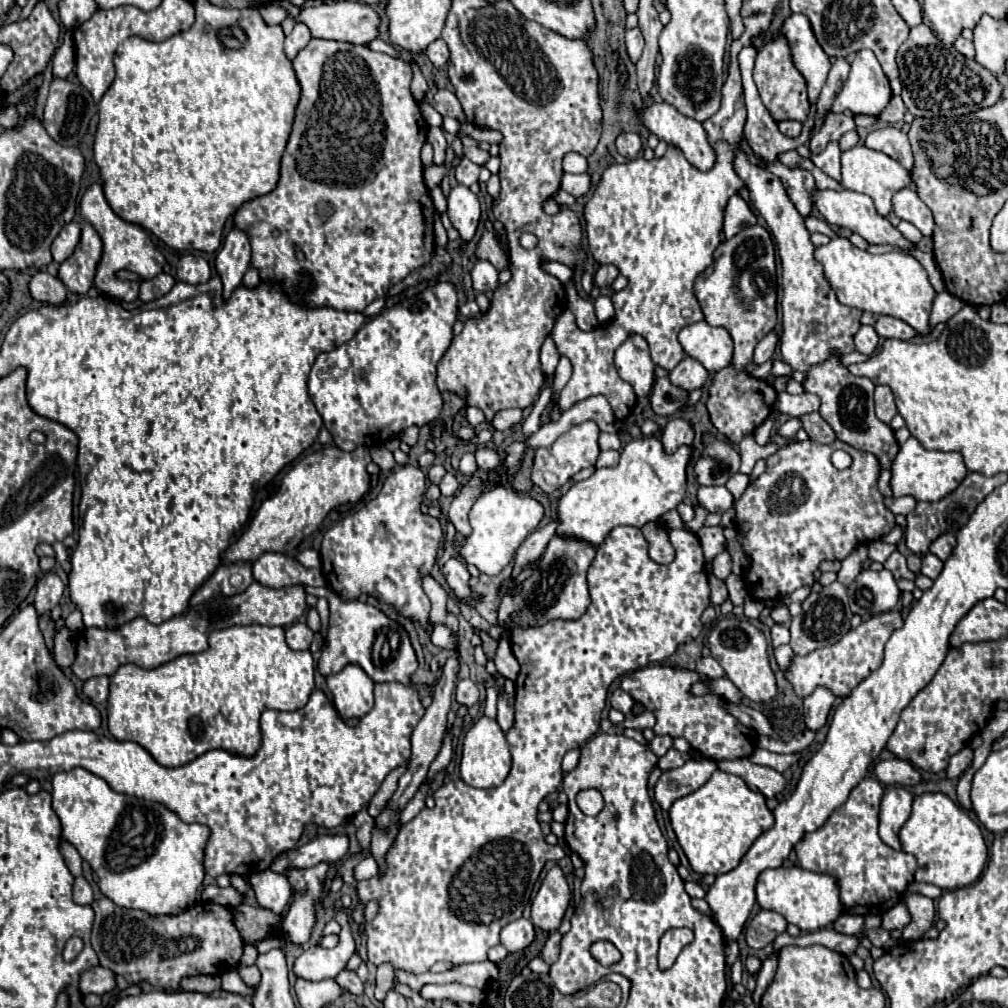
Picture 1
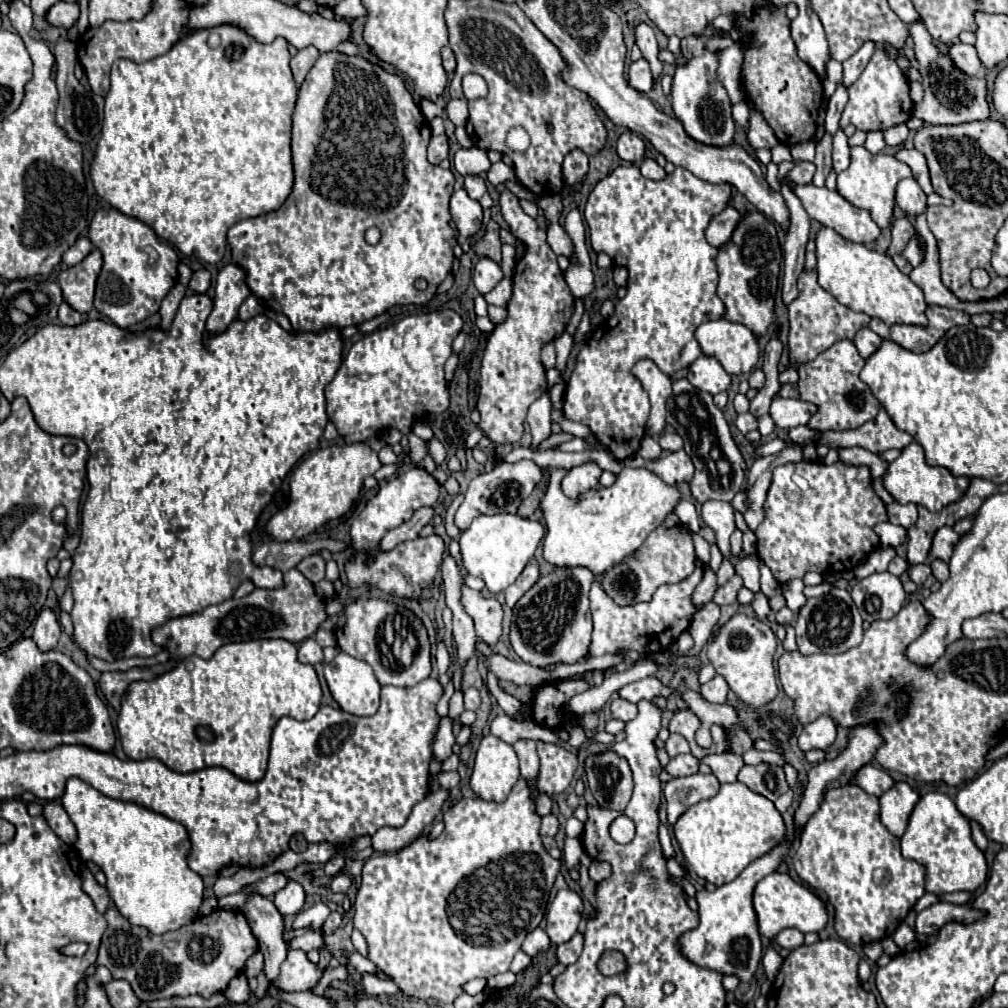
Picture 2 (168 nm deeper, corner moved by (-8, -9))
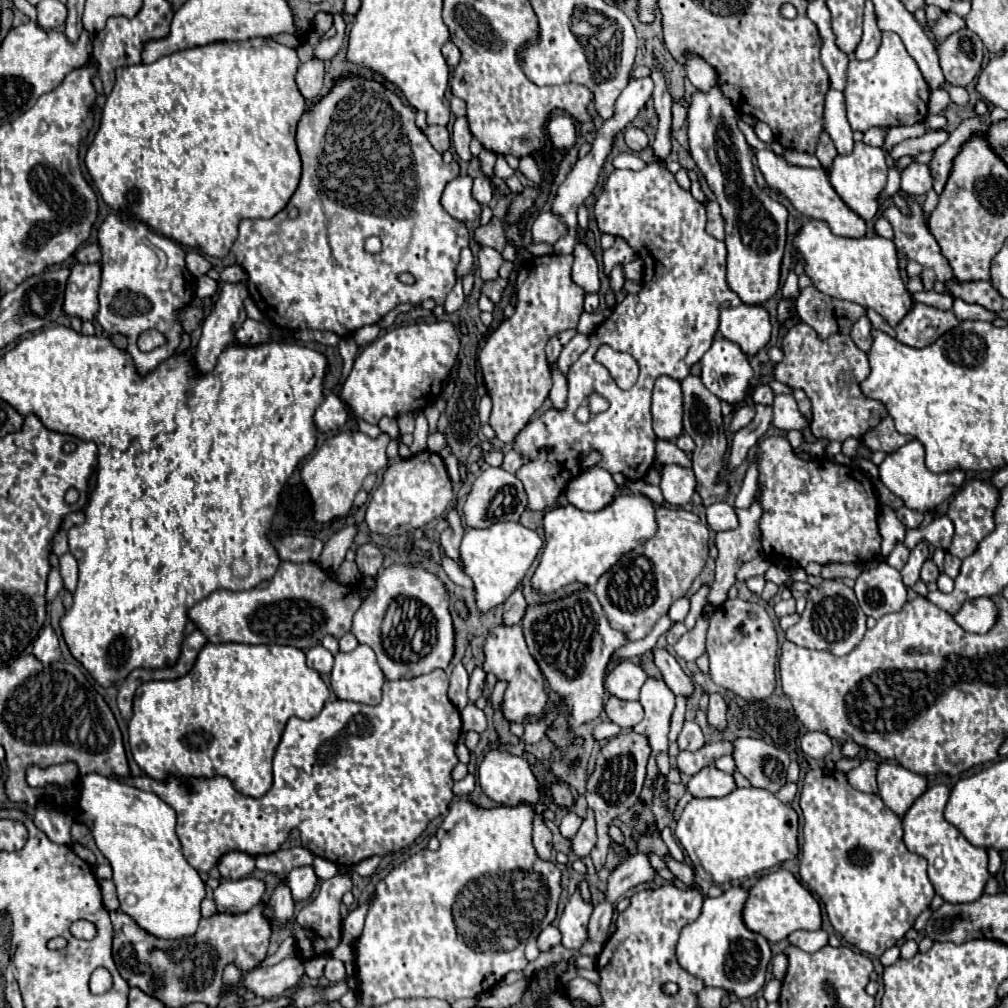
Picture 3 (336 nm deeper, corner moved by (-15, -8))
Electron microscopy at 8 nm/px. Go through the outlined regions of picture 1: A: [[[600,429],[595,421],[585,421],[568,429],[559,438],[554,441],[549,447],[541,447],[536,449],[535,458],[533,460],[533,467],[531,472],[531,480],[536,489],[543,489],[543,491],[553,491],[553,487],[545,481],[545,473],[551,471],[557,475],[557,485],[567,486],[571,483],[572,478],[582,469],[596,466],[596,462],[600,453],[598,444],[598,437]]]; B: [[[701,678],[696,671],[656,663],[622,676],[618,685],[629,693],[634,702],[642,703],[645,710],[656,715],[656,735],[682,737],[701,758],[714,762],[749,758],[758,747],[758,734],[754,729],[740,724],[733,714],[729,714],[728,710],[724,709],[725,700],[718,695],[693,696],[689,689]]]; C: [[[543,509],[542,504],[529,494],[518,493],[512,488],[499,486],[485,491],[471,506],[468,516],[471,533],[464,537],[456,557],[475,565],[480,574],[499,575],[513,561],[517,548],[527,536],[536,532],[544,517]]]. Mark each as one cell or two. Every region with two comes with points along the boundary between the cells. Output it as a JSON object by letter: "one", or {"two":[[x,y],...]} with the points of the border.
{"A":"one","B":"one","C":"one"}

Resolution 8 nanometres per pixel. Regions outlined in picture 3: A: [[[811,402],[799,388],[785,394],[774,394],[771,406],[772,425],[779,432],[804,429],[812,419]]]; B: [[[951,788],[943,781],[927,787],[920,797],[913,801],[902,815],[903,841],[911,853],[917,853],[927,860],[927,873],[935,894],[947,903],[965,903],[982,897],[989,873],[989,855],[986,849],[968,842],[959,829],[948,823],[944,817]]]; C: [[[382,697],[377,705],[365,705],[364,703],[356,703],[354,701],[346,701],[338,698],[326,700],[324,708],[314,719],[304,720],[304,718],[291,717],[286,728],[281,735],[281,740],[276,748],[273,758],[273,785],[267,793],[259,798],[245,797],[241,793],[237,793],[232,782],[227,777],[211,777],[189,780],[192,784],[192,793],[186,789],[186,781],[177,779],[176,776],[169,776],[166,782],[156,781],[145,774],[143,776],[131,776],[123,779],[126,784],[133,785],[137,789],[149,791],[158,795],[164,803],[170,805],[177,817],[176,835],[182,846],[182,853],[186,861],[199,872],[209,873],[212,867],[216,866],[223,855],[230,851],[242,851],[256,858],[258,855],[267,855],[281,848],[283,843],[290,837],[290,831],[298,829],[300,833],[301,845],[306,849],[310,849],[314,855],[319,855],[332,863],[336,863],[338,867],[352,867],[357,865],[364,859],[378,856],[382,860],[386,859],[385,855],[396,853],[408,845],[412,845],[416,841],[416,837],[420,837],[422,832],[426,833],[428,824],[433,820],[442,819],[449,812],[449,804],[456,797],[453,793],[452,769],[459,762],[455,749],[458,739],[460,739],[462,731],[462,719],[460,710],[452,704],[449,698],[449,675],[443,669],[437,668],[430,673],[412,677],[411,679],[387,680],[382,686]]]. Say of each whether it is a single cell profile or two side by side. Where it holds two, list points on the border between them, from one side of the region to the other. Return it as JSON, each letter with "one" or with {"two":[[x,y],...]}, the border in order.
{"A":{"two":[[792,391],[791,394],[798,406],[797,408],[807,421]]},"B":"one","C":"one"}

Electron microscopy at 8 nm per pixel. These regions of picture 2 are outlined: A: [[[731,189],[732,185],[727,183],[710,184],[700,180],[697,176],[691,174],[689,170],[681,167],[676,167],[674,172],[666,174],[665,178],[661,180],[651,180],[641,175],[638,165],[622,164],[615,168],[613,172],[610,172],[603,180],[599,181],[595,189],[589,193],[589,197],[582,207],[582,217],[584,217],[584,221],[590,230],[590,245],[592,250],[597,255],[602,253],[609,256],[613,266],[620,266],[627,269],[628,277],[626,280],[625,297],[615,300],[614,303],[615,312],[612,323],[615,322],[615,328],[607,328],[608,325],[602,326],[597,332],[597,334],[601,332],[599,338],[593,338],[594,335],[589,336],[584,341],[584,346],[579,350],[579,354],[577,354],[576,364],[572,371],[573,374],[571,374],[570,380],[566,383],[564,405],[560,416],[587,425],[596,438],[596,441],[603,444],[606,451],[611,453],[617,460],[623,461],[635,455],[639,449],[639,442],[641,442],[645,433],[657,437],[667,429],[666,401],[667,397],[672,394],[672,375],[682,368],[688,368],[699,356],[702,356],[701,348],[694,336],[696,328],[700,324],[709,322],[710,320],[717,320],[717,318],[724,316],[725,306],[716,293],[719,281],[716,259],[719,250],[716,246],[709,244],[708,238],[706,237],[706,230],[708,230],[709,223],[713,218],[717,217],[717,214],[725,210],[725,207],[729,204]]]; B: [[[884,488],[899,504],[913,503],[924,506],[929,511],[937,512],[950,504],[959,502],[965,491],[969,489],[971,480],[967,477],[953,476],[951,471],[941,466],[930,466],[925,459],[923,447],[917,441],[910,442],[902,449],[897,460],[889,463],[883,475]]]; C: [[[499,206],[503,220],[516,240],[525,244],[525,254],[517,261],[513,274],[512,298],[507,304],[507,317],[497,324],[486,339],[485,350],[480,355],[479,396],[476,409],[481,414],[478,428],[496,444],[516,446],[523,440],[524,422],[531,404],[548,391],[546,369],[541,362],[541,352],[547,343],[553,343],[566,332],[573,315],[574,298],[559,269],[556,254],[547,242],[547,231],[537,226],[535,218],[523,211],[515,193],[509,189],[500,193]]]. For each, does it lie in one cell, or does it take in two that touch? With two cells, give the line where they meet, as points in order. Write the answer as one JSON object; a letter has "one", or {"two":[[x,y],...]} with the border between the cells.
{"A":{"two":[[670,377],[648,357],[642,357],[630,369],[648,395],[647,432]]},"B":"one","C":"one"}

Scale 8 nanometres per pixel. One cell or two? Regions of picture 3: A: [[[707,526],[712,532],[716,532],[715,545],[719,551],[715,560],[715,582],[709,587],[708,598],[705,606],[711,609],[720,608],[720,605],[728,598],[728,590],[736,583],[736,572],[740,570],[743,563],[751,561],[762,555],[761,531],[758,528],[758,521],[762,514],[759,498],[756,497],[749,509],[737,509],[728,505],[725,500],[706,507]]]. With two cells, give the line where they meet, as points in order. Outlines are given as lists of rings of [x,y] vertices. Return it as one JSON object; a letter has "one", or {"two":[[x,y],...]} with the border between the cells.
{"A":{"two":[[735,508],[734,511],[738,524],[732,529],[716,532]]}}

